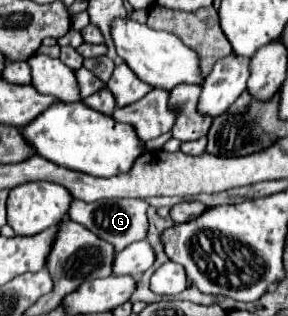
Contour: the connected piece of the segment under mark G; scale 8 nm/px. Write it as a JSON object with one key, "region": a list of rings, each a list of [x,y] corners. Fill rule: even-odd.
{"region":[[[74,200],[70,206],[70,220],[86,226],[90,232],[94,232],[98,238],[110,242],[114,250],[124,250],[128,244],[142,240],[148,230],[148,218],[146,218],[148,204],[144,200],[98,200],[98,202],[82,202]]]}

